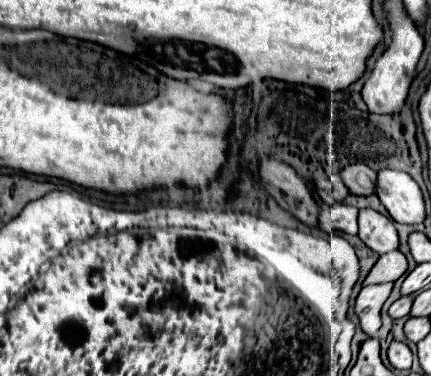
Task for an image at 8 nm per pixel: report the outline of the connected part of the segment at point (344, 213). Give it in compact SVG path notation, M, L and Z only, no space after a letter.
M335 204L329 210L331 224L335 230L347 232L347 234L357 234L357 208L349 204Z

